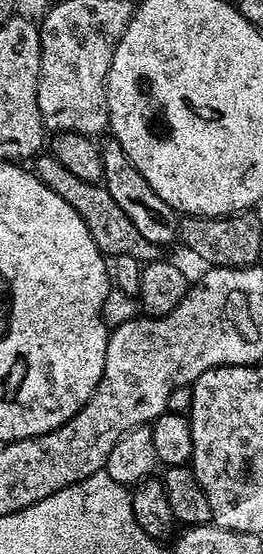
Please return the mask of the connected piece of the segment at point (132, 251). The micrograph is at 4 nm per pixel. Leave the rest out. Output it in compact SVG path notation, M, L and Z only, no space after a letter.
M49 152L37 155L35 173L40 182L47 184L47 188L51 188L51 192L55 192L55 196L63 196L63 200L67 200L67 204L71 204L71 208L75 208L75 212L79 212L79 220L83 220L83 224L87 224L87 232L91 232L91 240L95 240L95 244L102 254L131 256L136 262L142 264L156 262L162 257L162 247L151 244L151 240L147 240L140 234L139 228L135 228L135 224L131 224L131 220L127 220L123 208L119 208L119 204L115 204L115 200L111 200L111 192L107 192L104 185L79 180L79 176L73 175L68 168L63 168L63 164L59 164L59 160Z

